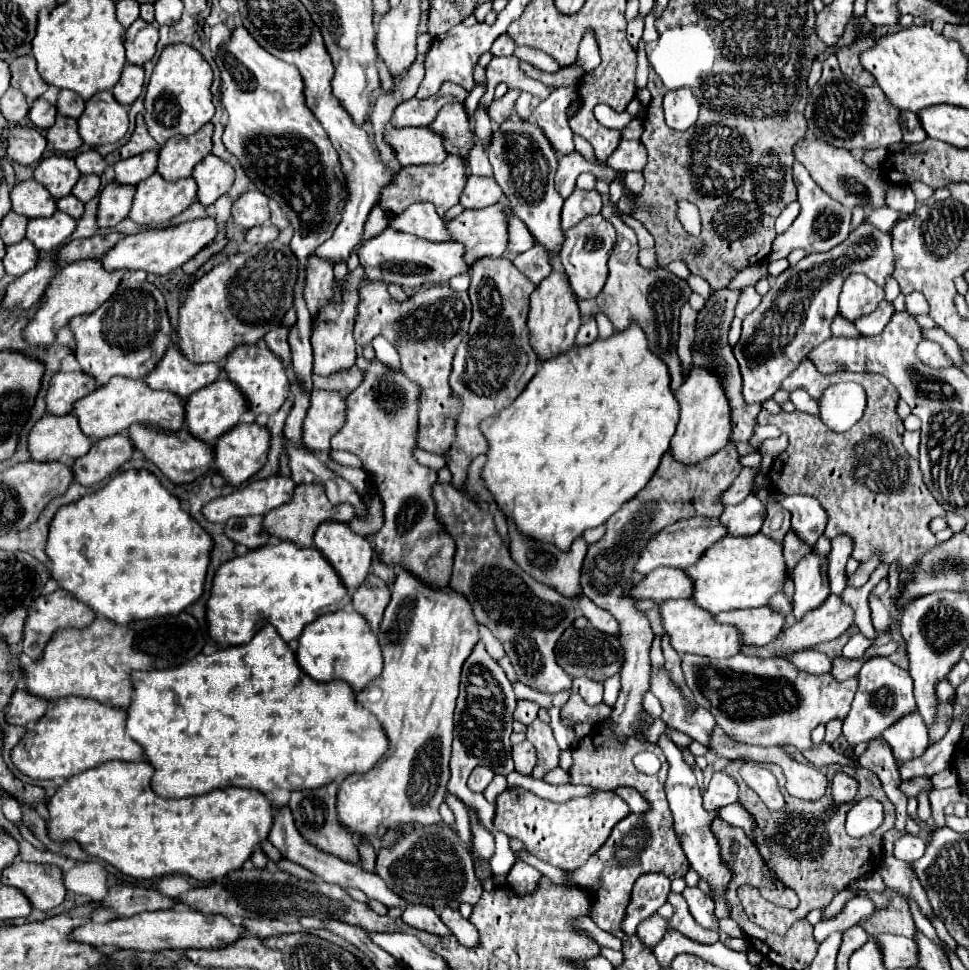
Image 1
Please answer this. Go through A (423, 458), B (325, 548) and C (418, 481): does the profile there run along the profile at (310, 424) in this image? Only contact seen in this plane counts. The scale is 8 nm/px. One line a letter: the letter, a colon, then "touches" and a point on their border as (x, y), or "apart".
A: apart
B: apart
C: touches (342, 424)

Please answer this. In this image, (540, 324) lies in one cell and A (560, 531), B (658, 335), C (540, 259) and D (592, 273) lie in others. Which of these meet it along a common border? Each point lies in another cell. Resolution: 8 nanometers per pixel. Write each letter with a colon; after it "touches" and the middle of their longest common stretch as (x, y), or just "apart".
A: touches (557, 357)
B: touches (578, 307)
C: touches (545, 278)
D: touches (570, 287)

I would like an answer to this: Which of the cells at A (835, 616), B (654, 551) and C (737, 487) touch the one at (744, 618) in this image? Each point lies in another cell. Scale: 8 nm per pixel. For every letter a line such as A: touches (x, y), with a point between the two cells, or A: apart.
A: touches (765, 643)
B: apart
C: apart

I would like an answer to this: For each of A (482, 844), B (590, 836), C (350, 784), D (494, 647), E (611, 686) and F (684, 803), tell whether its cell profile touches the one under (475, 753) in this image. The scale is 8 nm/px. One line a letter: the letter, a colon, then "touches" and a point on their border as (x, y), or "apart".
A: touches (480, 825)
B: touches (494, 822)
C: touches (454, 714)
D: touches (487, 651)
E: apart
F: apart

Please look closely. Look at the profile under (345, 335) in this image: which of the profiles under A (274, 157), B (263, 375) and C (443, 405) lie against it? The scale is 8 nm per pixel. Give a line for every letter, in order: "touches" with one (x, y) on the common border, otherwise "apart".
A: touches (312, 347)
B: apart
C: touches (354, 319)

